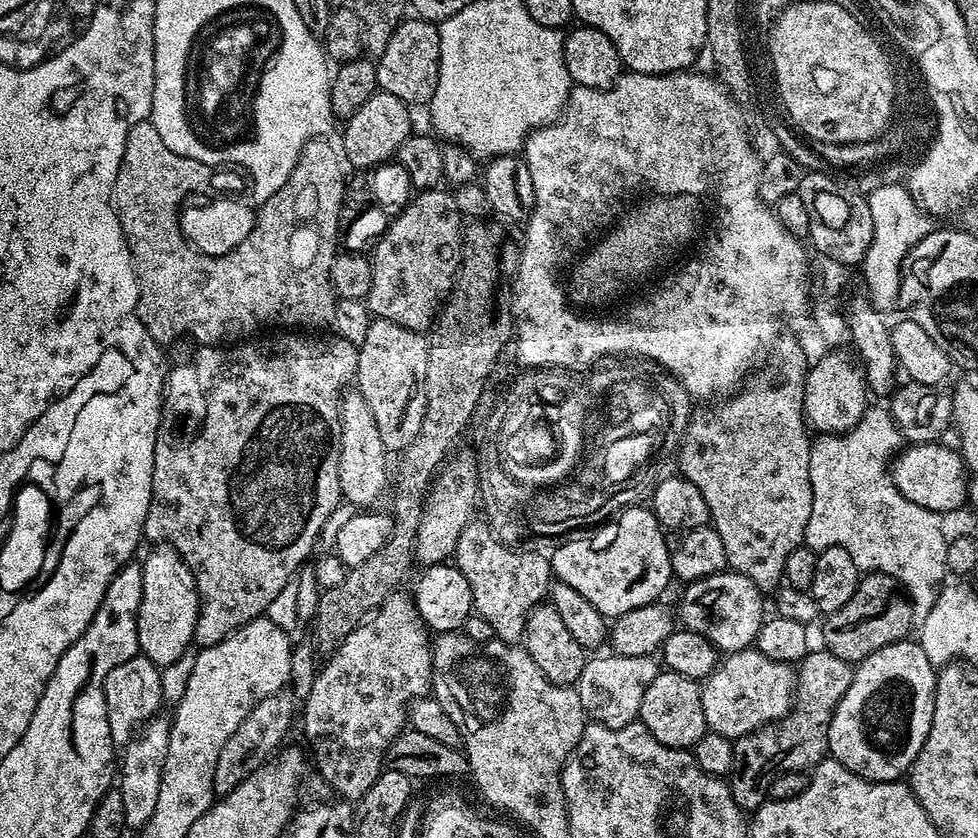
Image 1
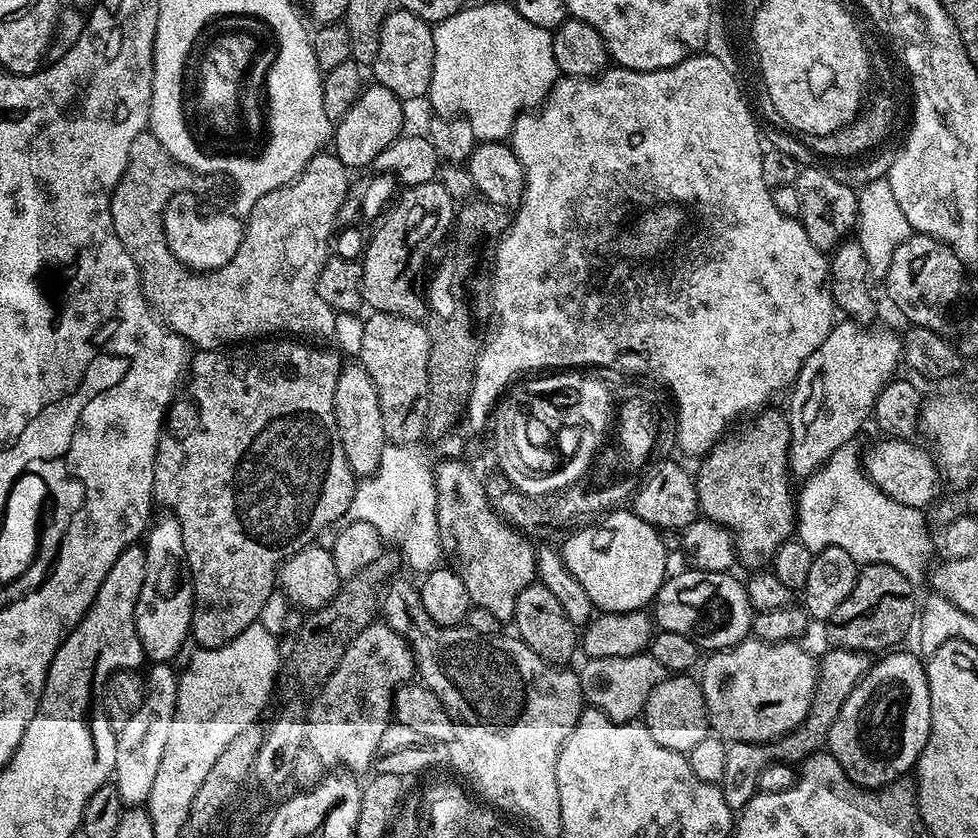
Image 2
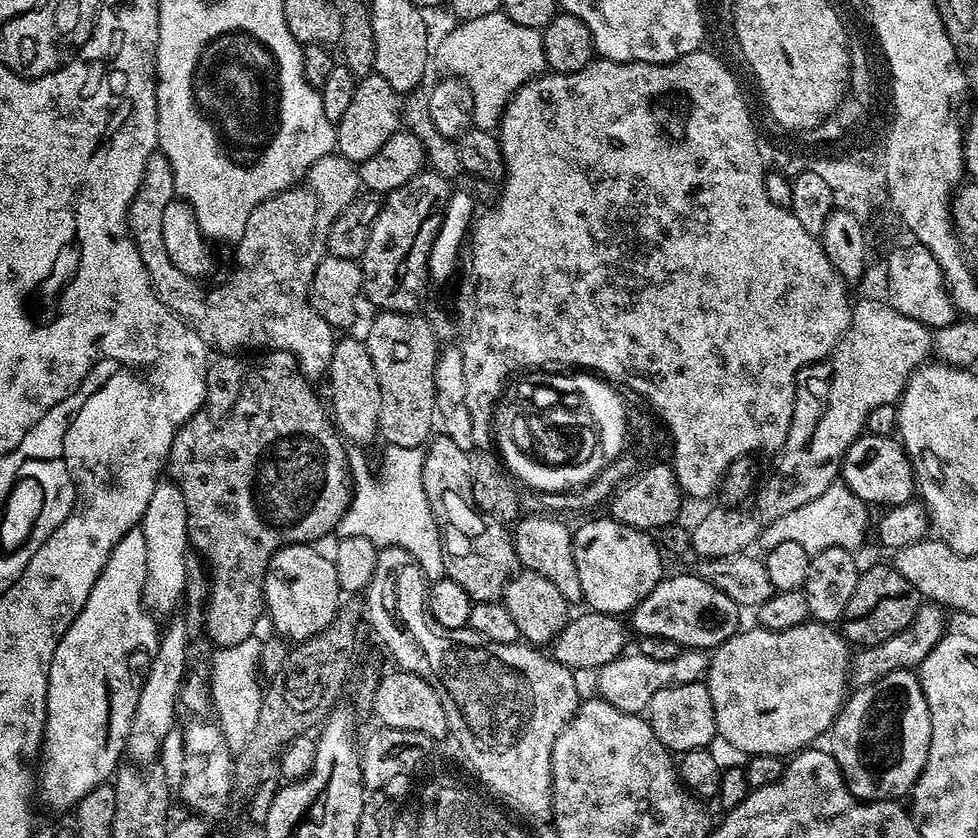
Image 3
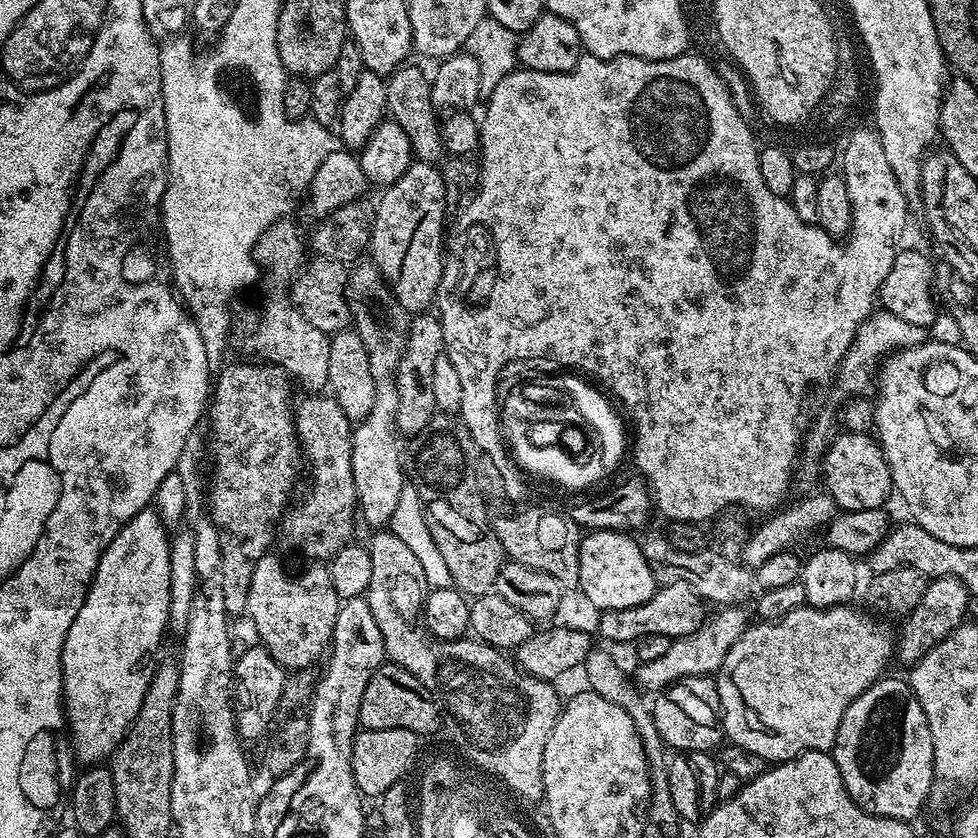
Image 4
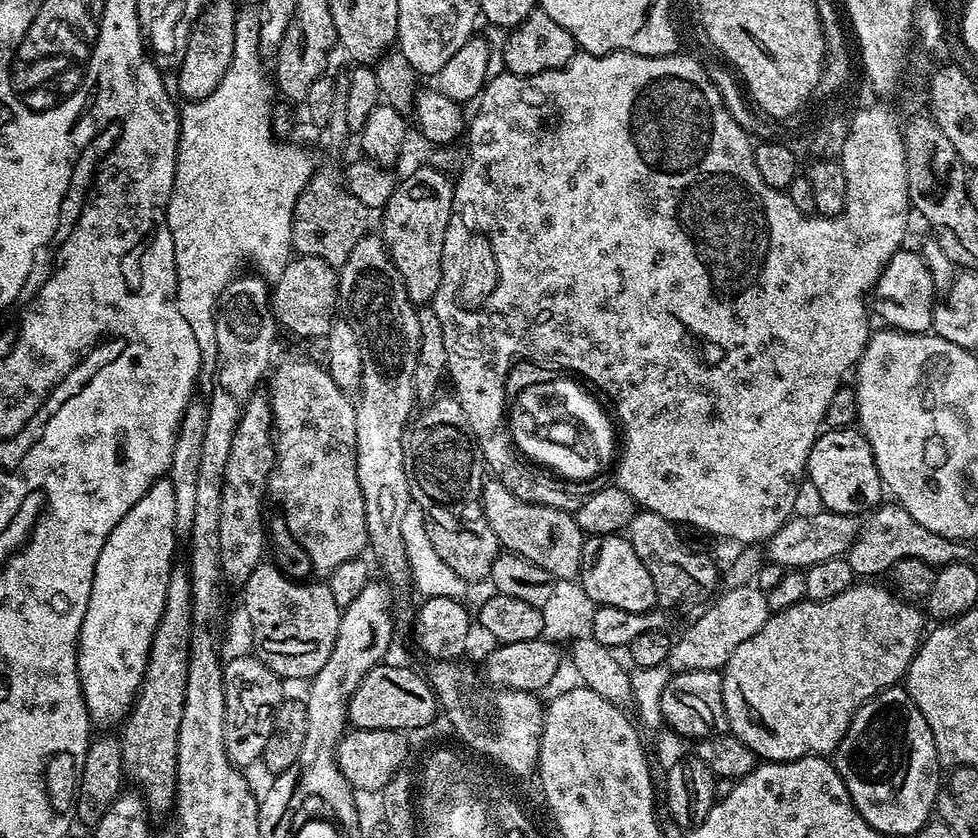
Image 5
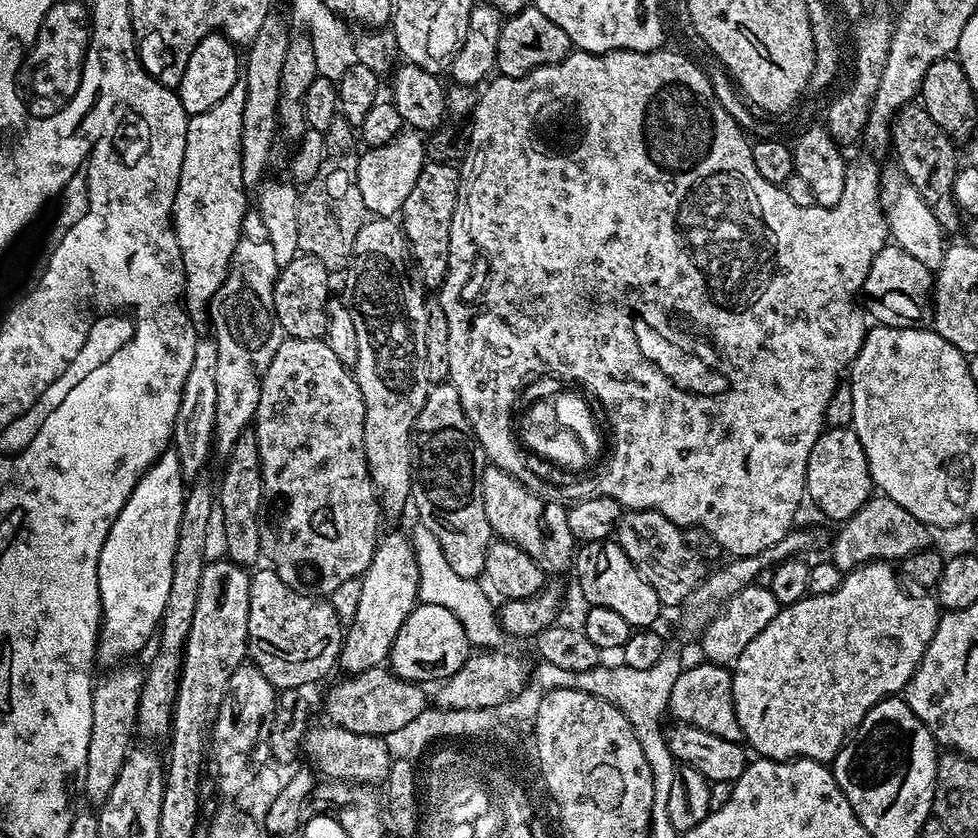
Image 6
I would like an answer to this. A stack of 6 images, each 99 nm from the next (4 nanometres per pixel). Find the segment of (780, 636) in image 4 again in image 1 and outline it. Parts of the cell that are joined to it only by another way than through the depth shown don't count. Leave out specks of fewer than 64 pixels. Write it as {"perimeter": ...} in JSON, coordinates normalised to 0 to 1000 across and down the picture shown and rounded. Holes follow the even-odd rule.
{"perimeter":[[[772,772],[745,778],[719,813],[716,823],[723,872],[752,881],[767,876],[781,864],[790,864],[810,844],[813,823],[811,794],[791,790],[791,785],[783,785],[783,780],[774,778]]]}

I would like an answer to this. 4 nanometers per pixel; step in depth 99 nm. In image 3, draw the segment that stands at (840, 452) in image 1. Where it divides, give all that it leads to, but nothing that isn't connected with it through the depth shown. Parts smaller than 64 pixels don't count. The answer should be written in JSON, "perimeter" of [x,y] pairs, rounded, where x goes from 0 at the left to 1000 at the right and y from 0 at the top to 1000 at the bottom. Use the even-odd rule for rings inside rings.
{"perimeter":[[[854,575],[836,594],[786,624],[777,636],[775,649],[778,655],[784,656],[796,652],[796,647],[816,647],[816,652],[831,661],[846,654],[876,656],[883,649],[883,638],[890,635],[888,611],[889,603],[881,594],[873,591],[863,576]]]}

